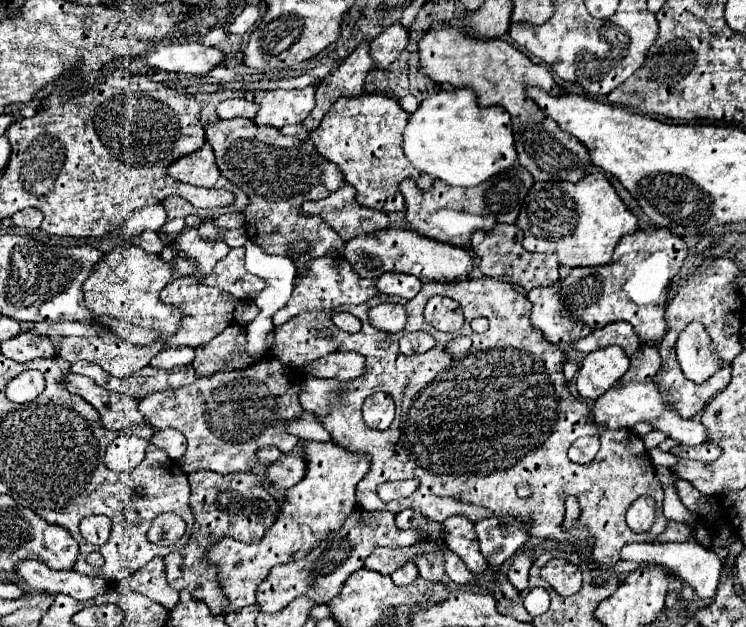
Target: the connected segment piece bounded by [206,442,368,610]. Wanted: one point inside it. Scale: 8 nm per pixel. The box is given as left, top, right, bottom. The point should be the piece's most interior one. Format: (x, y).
(318, 506)

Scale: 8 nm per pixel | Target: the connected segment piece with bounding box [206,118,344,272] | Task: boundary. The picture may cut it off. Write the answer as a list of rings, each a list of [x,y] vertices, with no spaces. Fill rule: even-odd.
[[[234,118],[234,120],[218,120],[214,124],[206,126],[206,140],[214,150],[216,156],[216,164],[218,170],[222,172],[222,176],[226,176],[230,182],[234,182],[238,188],[242,188],[250,202],[248,206],[242,210],[244,218],[246,218],[246,234],[252,242],[256,242],[260,248],[264,248],[264,252],[270,254],[282,254],[282,256],[290,256],[294,260],[294,264],[298,266],[298,272],[304,270],[306,262],[318,256],[340,256],[344,250],[344,240],[340,240],[340,236],[328,226],[324,224],[324,220],[320,218],[304,218],[300,214],[300,206],[304,200],[320,200],[326,198],[328,194],[332,194],[340,182],[342,182],[342,174],[340,170],[328,162],[324,156],[318,154],[318,150],[314,148],[312,142],[302,142],[296,136],[286,136],[280,130],[272,128],[272,126],[256,126],[254,120],[244,120],[244,118]],[[304,238],[310,242],[310,248],[306,254],[288,254],[288,244],[292,240]]]

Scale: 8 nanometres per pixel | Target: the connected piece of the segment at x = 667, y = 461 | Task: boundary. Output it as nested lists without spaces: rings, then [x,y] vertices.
[[[650,448],[648,450],[652,462],[656,466],[666,466],[666,468],[674,468],[678,464],[678,456],[674,456],[672,452],[662,452],[660,448]]]

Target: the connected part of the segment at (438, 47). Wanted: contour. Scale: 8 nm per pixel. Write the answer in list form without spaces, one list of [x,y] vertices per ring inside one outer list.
[[[440,24],[428,30],[428,34],[418,42],[418,48],[420,70],[434,82],[450,84],[454,88],[472,88],[480,106],[502,106],[510,112],[520,164],[534,176],[534,180],[576,182],[594,170],[588,148],[584,148],[578,138],[562,132],[560,126],[548,118],[534,100],[526,96],[528,86],[538,86],[550,94],[562,94],[560,86],[554,82],[550,70],[544,64],[532,64],[528,56],[504,40],[478,42],[466,32],[458,32],[458,28]]]

